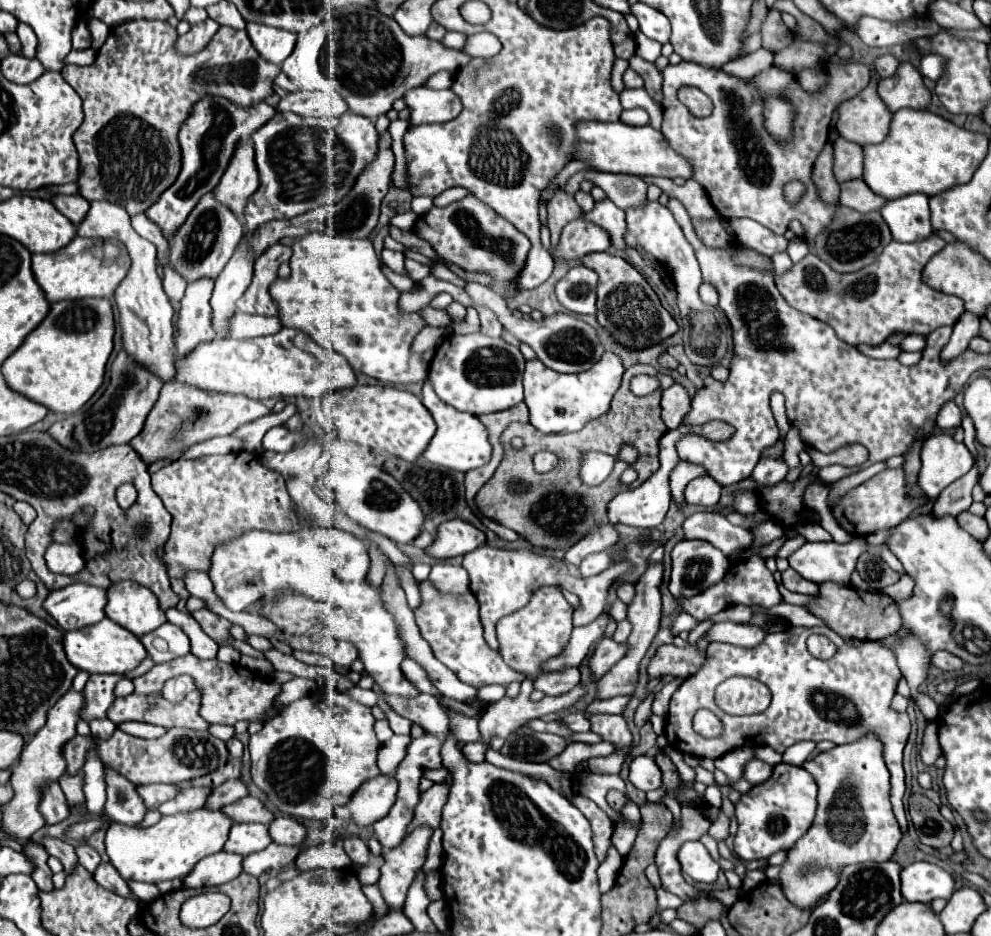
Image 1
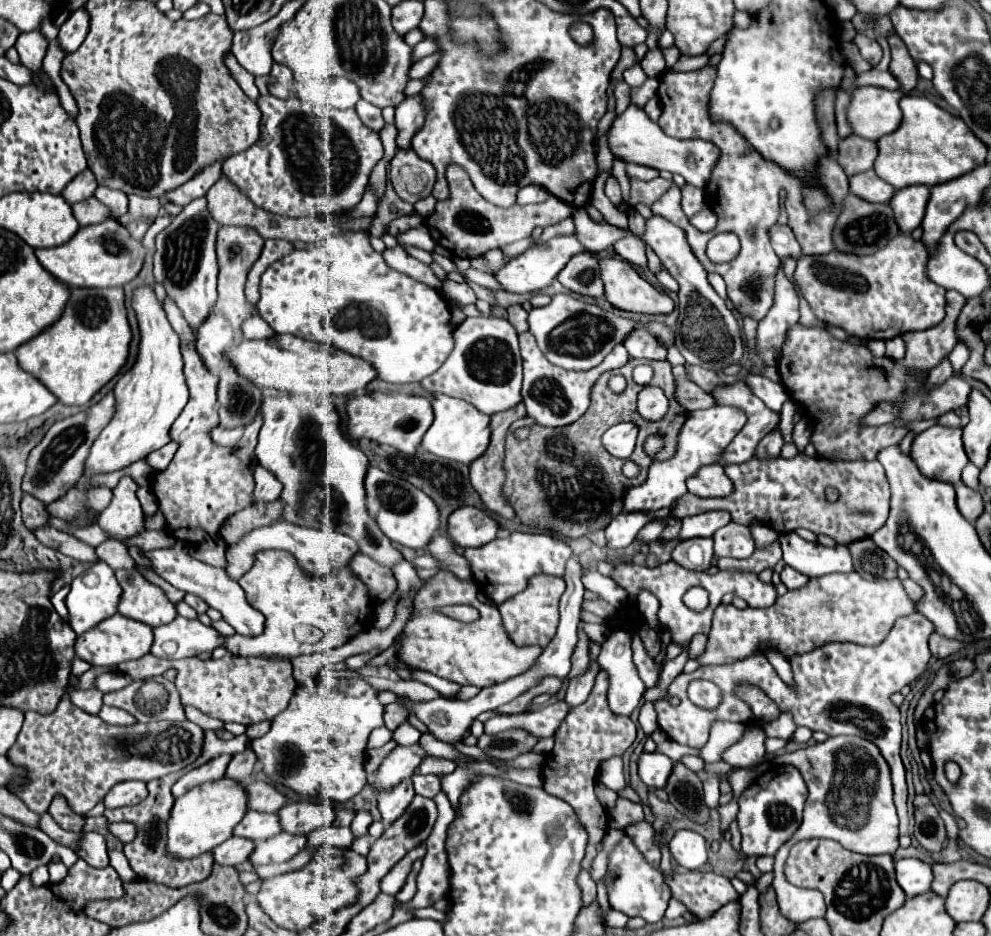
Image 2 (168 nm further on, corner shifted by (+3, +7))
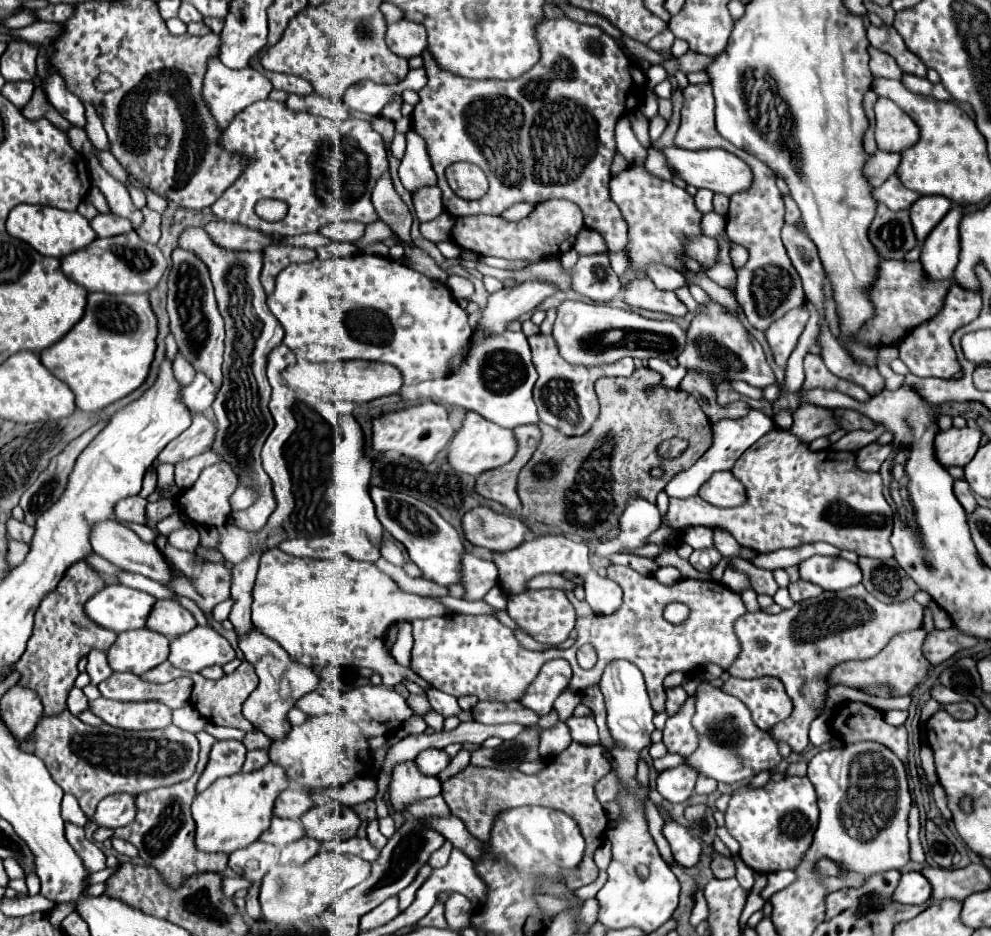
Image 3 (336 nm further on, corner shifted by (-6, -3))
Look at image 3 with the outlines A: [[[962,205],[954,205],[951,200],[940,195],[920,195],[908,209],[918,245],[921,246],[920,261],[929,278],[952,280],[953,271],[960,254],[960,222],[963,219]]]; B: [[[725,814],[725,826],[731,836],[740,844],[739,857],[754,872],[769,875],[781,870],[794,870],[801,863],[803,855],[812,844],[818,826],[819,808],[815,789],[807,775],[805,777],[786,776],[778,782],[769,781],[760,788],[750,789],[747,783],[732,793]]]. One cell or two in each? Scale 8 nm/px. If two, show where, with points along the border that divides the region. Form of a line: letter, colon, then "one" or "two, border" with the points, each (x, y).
A: two, border (953, 204), (926, 236), (922, 245)
B: one

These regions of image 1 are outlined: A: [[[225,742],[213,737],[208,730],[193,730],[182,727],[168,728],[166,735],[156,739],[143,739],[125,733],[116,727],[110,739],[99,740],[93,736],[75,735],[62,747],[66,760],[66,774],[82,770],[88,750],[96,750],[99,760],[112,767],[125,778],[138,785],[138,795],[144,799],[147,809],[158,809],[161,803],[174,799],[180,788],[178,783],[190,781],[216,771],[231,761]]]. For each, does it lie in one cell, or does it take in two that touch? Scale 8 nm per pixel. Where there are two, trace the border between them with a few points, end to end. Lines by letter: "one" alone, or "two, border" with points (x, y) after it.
A: two, border (177, 784), (161, 782), (138, 786)

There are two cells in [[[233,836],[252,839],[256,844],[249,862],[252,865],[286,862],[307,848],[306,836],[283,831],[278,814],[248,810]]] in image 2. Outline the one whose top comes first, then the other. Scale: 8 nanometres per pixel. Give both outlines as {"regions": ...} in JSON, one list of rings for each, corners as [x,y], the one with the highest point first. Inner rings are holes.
{"regions":[[[[248,810],[239,824],[234,827],[233,836],[252,839],[254,844],[268,840],[283,832],[278,814],[262,814]]],[[[283,831],[268,840],[258,842],[249,862],[252,865],[286,862],[304,848],[307,848],[306,836]]]]}

